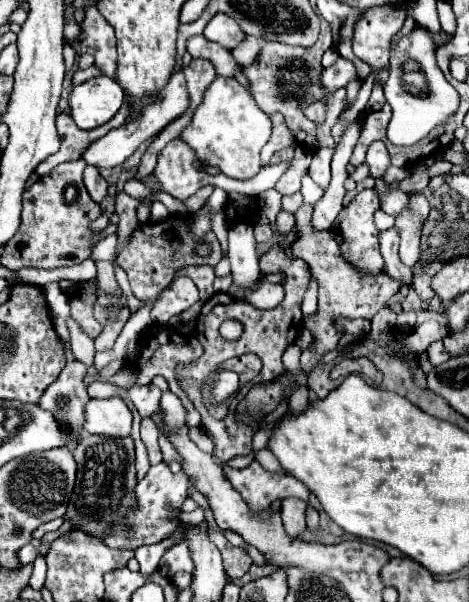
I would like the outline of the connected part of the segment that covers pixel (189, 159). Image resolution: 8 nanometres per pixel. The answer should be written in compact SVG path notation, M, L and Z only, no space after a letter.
M176 138L172 142L166 144L166 148L158 154L158 164L156 164L156 178L160 180L162 184L162 190L172 194L174 198L178 200L188 200L198 188L206 186L206 184L214 184L214 186L220 186L224 188L226 192L238 192L238 194L260 194L260 180L252 180L252 182L240 182L240 180L234 180L234 178L228 178L224 174L208 174L204 170L206 166L198 160L196 152L192 148L188 148L188 144L184 144L184 140Z

